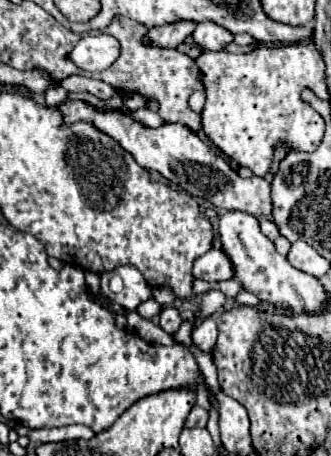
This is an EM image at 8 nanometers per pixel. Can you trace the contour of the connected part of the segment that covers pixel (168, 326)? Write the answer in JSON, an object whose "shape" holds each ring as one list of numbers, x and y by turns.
{"shape":[[165,306,163,312,159,314,159,326,167,332,167,334,175,334,181,326,181,316,179,316,179,310,173,308,173,306]]}

